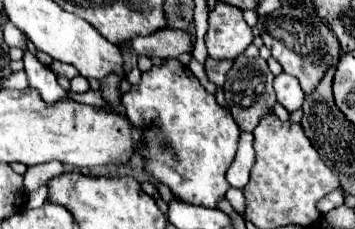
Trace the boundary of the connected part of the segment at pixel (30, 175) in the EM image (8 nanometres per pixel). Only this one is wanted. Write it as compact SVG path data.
M56 160L38 164L38 166L32 166L32 168L28 168L28 172L24 174L24 190L26 190L26 192L32 192L32 190L40 188L42 184L46 184L50 178L60 176L62 172L64 172L64 166L62 166L60 162L56 162Z

